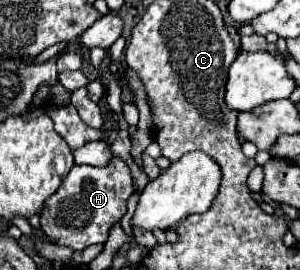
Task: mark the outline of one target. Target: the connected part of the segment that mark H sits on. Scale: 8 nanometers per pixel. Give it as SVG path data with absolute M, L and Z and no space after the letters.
M112 158L112 164L106 168L74 164L62 186L50 196L50 200L46 200L46 208L40 212L42 232L52 242L74 250L102 244L108 240L110 228L126 214L126 200L132 192L134 180L130 168L120 158Z

